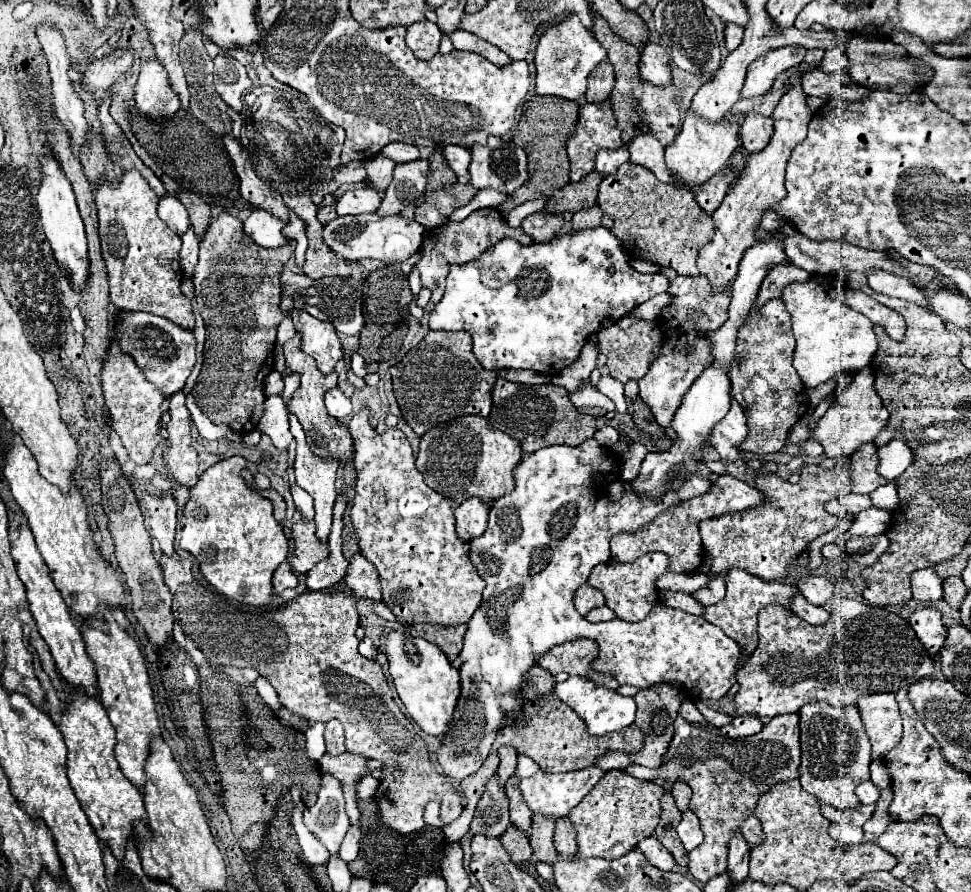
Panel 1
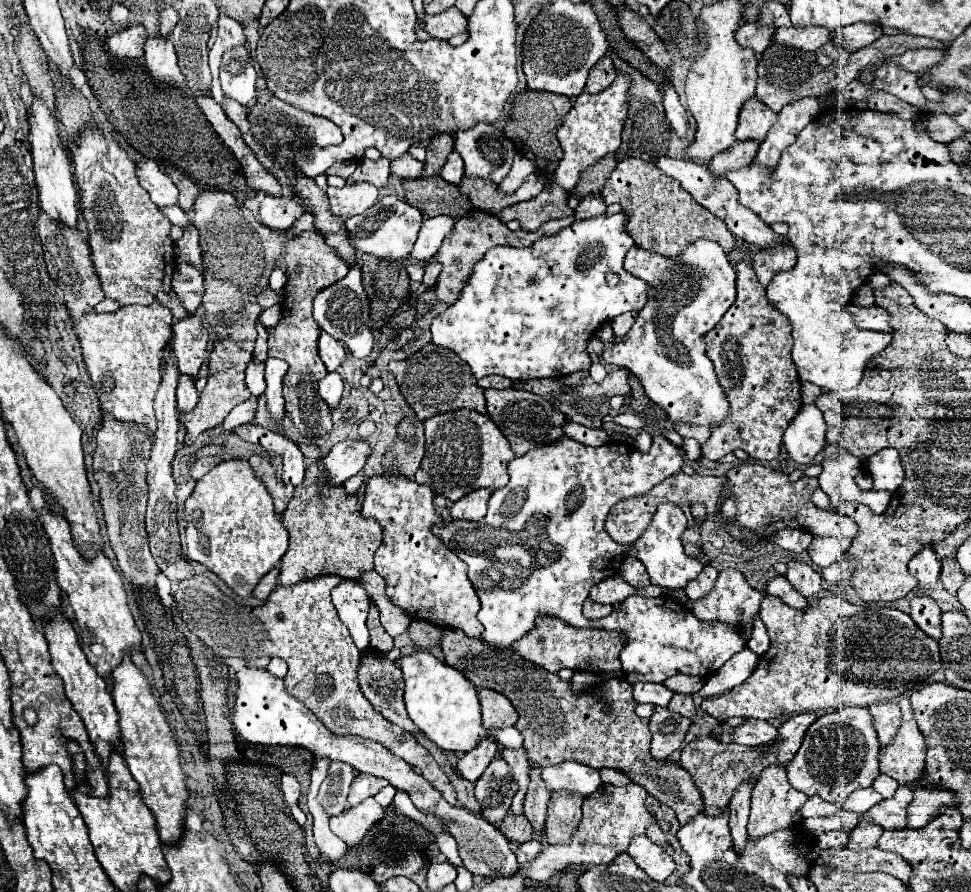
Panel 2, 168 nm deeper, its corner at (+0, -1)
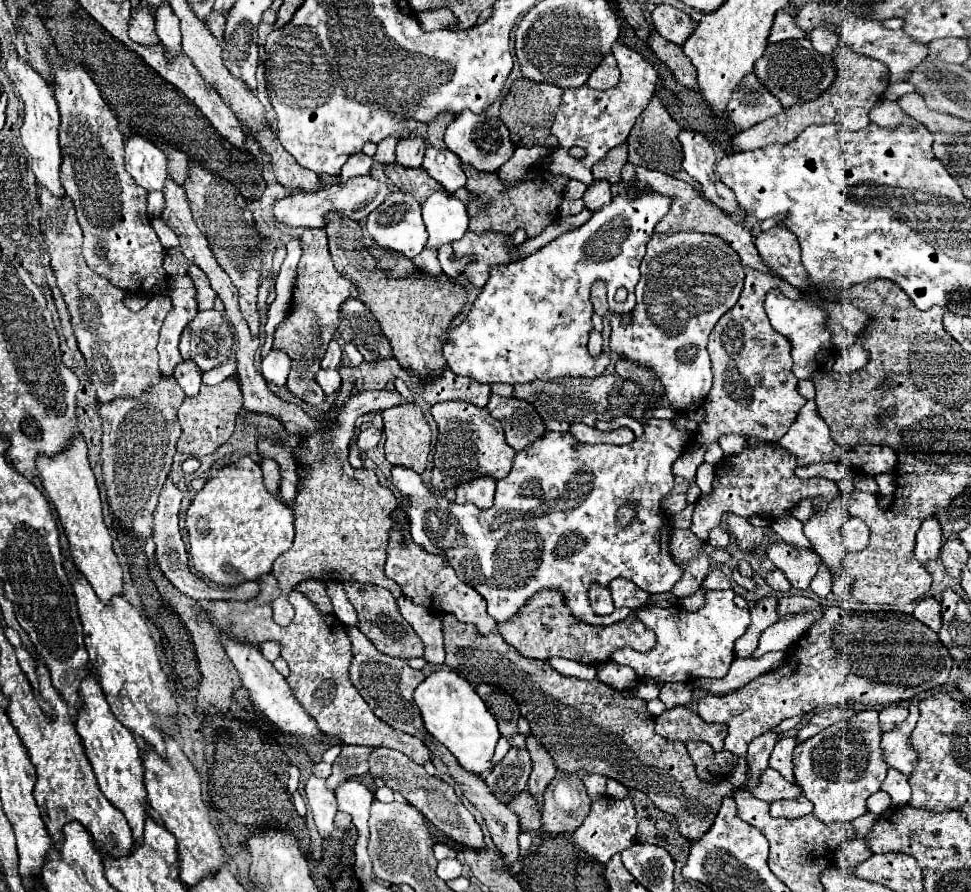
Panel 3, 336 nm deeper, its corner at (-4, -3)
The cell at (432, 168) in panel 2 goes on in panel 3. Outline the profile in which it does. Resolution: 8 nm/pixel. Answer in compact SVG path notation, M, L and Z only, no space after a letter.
M445 113L445 115L439 115L437 119L433 119L433 123L429 123L429 143L431 143L433 147L445 149L445 141L443 141L443 137L445 137L445 127L447 127L453 119L455 119L455 115Z

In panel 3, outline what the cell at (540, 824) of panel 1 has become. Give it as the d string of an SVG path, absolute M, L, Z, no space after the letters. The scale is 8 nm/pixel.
M531 735L527 737L527 751L529 751L531 763L533 763L527 791L529 791L529 795L541 805L541 803L543 803L543 793L545 793L547 785L555 779L553 759L549 757L549 753L547 753Z

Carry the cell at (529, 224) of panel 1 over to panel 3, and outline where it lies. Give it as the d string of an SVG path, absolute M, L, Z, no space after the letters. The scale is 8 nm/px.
M463 165L463 171L467 175L465 187L477 195L471 203L467 203L469 213L469 229L471 231L501 231L501 233L515 233L515 229L523 227L527 231L527 237L539 235L549 223L555 221L559 215L559 205L563 201L565 185L569 179L555 177L549 173L545 165L535 165L533 171L537 173L535 181L517 185L517 187L503 187L497 179L497 173L485 173L477 171L469 165Z

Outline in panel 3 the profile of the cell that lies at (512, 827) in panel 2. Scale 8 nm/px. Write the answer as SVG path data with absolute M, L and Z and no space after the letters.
M527 791L517 795L509 803L509 809L519 817L519 829L521 831L535 833L541 827L541 813L539 813L537 801L533 801L533 797L527 795Z

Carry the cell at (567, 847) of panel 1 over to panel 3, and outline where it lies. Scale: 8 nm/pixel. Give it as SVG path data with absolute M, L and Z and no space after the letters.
M557 775L543 797L543 831L551 835L573 833L589 815L589 807L591 799L583 781L577 779L577 775Z

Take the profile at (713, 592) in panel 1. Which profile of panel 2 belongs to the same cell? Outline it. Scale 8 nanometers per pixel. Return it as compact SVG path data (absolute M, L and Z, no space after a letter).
M705 565L703 567L703 571L693 579L693 581L689 581L685 587L683 587L683 591L685 591L685 595L689 597L689 599L701 599L701 597L705 597L709 591L711 591L711 587L715 585L715 581L717 581L717 569L715 567L711 567L711 565Z

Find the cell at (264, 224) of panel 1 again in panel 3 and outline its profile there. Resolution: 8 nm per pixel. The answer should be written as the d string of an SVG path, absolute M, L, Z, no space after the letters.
M371 175L365 177L353 177L347 183L333 183L327 185L323 189L319 189L317 193L293 193L285 199L279 199L273 205L273 215L279 223L283 223L285 227L323 227L323 215L327 211L339 211L341 215L353 219L353 221L363 221L373 209L377 209L377 205L381 201L385 201L385 197L389 195L389 189L385 183L373 179Z

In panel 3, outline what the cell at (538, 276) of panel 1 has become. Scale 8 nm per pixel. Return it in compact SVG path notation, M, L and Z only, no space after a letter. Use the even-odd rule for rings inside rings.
M625 191L617 199L595 211L591 219L559 235L557 241L547 243L537 253L527 255L519 261L511 261L507 265L493 265L489 271L489 279L481 293L477 295L471 311L463 319L461 325L451 327L447 341L443 343L443 357L447 359L449 369L457 375L469 377L477 383L529 383L535 379L551 381L557 377L597 377L605 371L610 363L611 354L603 352L599 357L591 357L587 351L589 333L593 331L593 303L591 303L591 285L595 281L603 281L607 287L607 301L611 313L627 313L633 311L635 303L635 285L639 281L639 263L645 255L645 245L653 235L653 227L659 219L669 211L669 199L651 191L641 191L637 201L625 199ZM625 287L629 291L625 303L617 303L615 291Z

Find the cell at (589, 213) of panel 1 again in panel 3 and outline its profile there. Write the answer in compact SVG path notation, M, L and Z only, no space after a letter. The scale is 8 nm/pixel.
M595 181L583 195L583 203L585 209L589 211L599 211L603 205L611 203L611 191L609 191L609 183L605 181Z

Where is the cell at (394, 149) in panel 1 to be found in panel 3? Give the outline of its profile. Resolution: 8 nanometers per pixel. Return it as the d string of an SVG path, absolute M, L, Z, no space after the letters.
M427 147L423 169L437 179L445 191L455 193L465 185L465 173L461 167L461 159L453 151L441 151L435 147Z

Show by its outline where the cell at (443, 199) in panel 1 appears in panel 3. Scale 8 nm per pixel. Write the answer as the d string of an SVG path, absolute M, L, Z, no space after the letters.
M391 165L391 167L385 167L385 173L399 191L413 195L419 203L425 203L429 195L443 191L441 183L429 177L423 169L405 169L405 167Z

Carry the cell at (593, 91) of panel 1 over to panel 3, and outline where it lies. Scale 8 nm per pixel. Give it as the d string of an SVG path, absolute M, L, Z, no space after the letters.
M605 55L605 59L599 63L599 67L591 73L587 85L597 91L607 91L619 83L619 67L613 55Z

